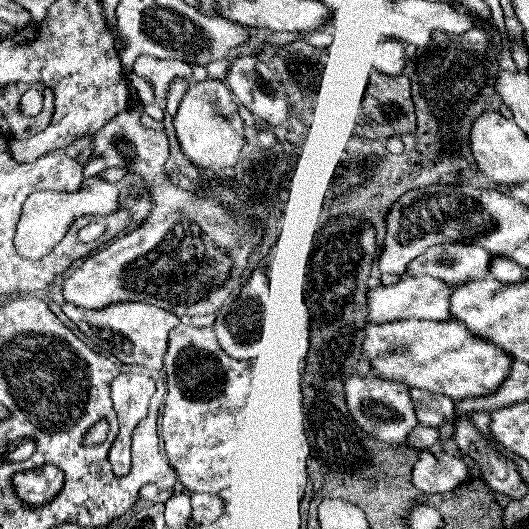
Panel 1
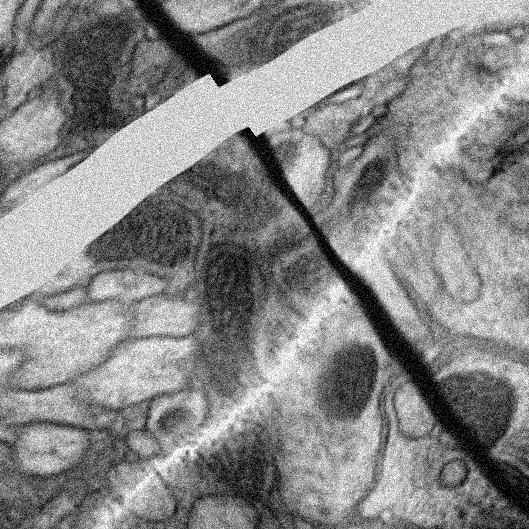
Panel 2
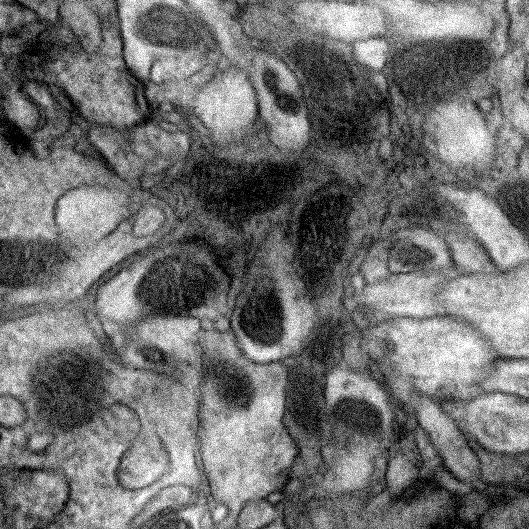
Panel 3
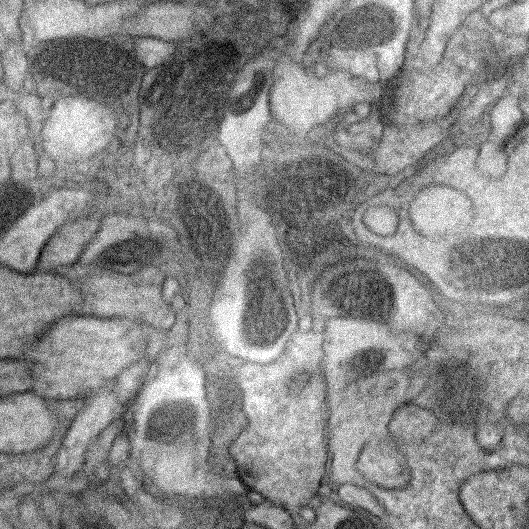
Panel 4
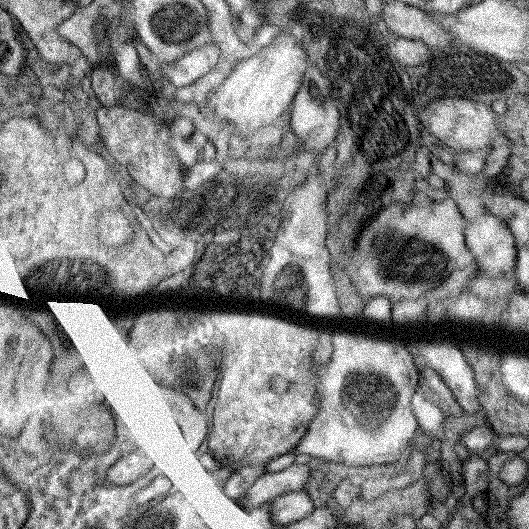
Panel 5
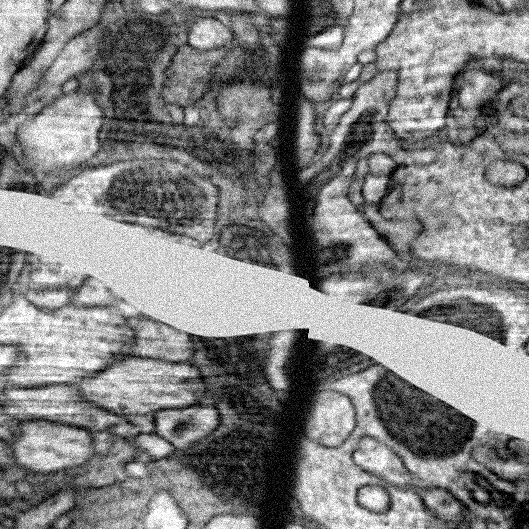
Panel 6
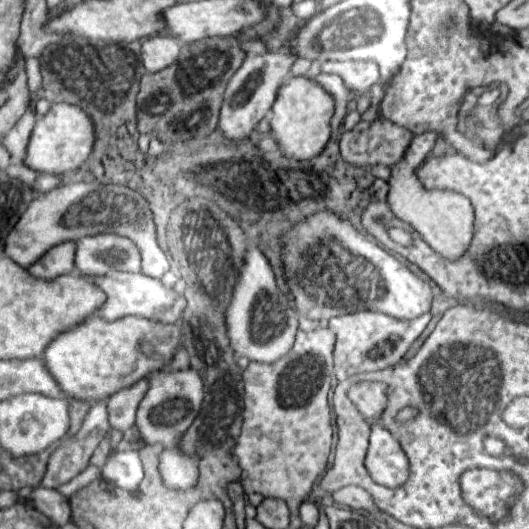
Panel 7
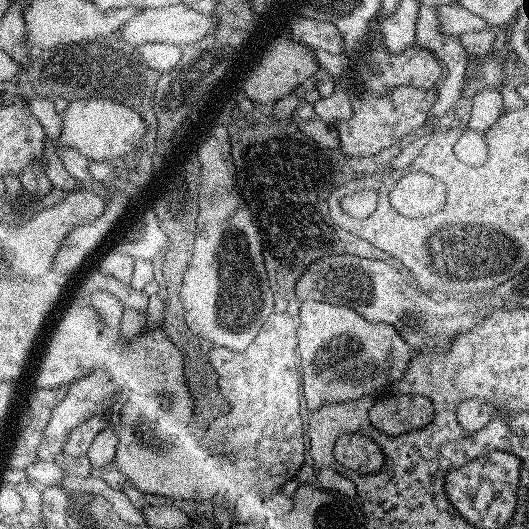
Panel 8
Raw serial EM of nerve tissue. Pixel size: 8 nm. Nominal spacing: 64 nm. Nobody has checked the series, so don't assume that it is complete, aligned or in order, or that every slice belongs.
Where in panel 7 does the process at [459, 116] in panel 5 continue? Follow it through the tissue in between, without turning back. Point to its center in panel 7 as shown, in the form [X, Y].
[60, 142]

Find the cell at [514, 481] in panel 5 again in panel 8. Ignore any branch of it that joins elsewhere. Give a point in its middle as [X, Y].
[8, 502]

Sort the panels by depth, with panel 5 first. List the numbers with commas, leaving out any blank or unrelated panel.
5, 8, 4, 3, 7, 1, 2, 6

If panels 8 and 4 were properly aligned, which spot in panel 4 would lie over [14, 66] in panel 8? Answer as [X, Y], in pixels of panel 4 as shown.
[4, 63]

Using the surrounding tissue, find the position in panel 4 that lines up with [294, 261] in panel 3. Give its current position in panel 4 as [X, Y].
[234, 261]

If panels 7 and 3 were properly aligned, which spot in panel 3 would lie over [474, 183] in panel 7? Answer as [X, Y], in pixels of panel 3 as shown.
[54, 183]

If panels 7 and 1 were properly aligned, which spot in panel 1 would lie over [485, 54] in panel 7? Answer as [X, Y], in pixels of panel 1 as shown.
[38, 53]

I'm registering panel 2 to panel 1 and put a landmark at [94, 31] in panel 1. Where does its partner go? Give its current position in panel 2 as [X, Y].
[417, 75]

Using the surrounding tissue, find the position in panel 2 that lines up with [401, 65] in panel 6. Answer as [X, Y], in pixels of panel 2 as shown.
[411, 121]

